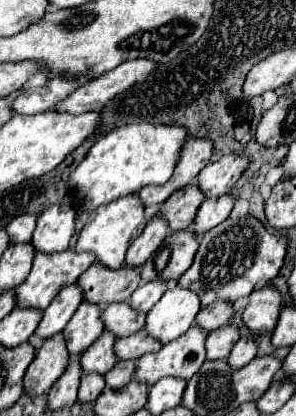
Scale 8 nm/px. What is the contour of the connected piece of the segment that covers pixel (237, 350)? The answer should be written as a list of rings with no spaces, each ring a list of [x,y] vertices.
[[[245,334],[233,348],[233,352],[229,354],[229,366],[231,368],[241,368],[247,362],[251,362],[257,356],[257,342],[253,334]]]

